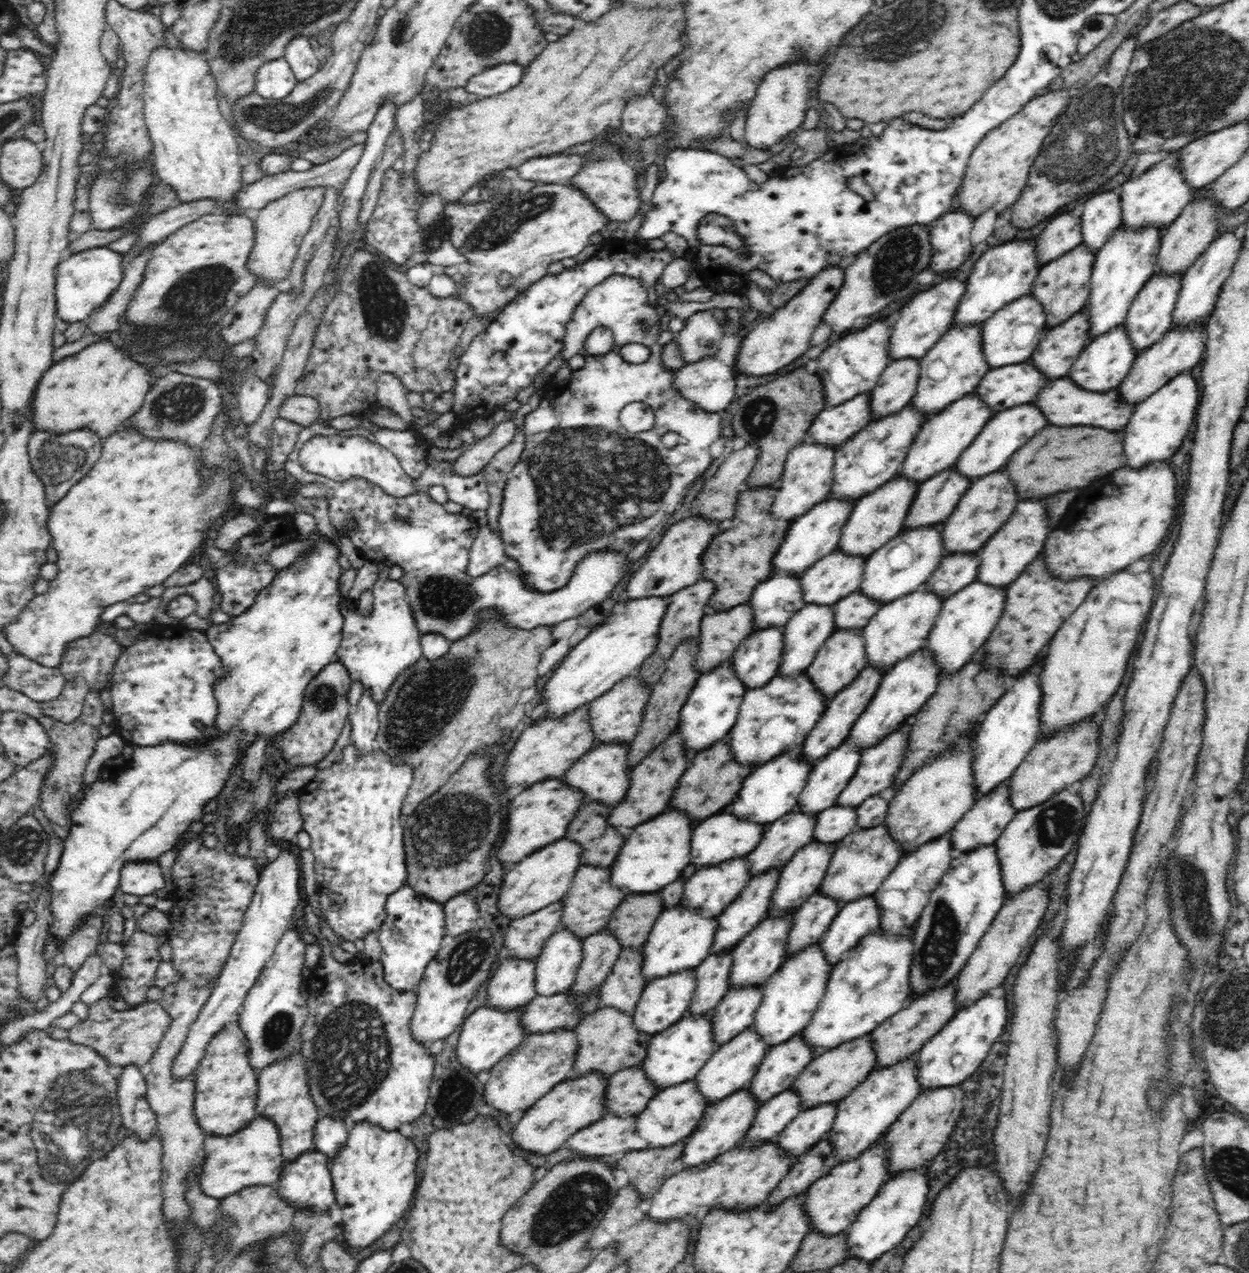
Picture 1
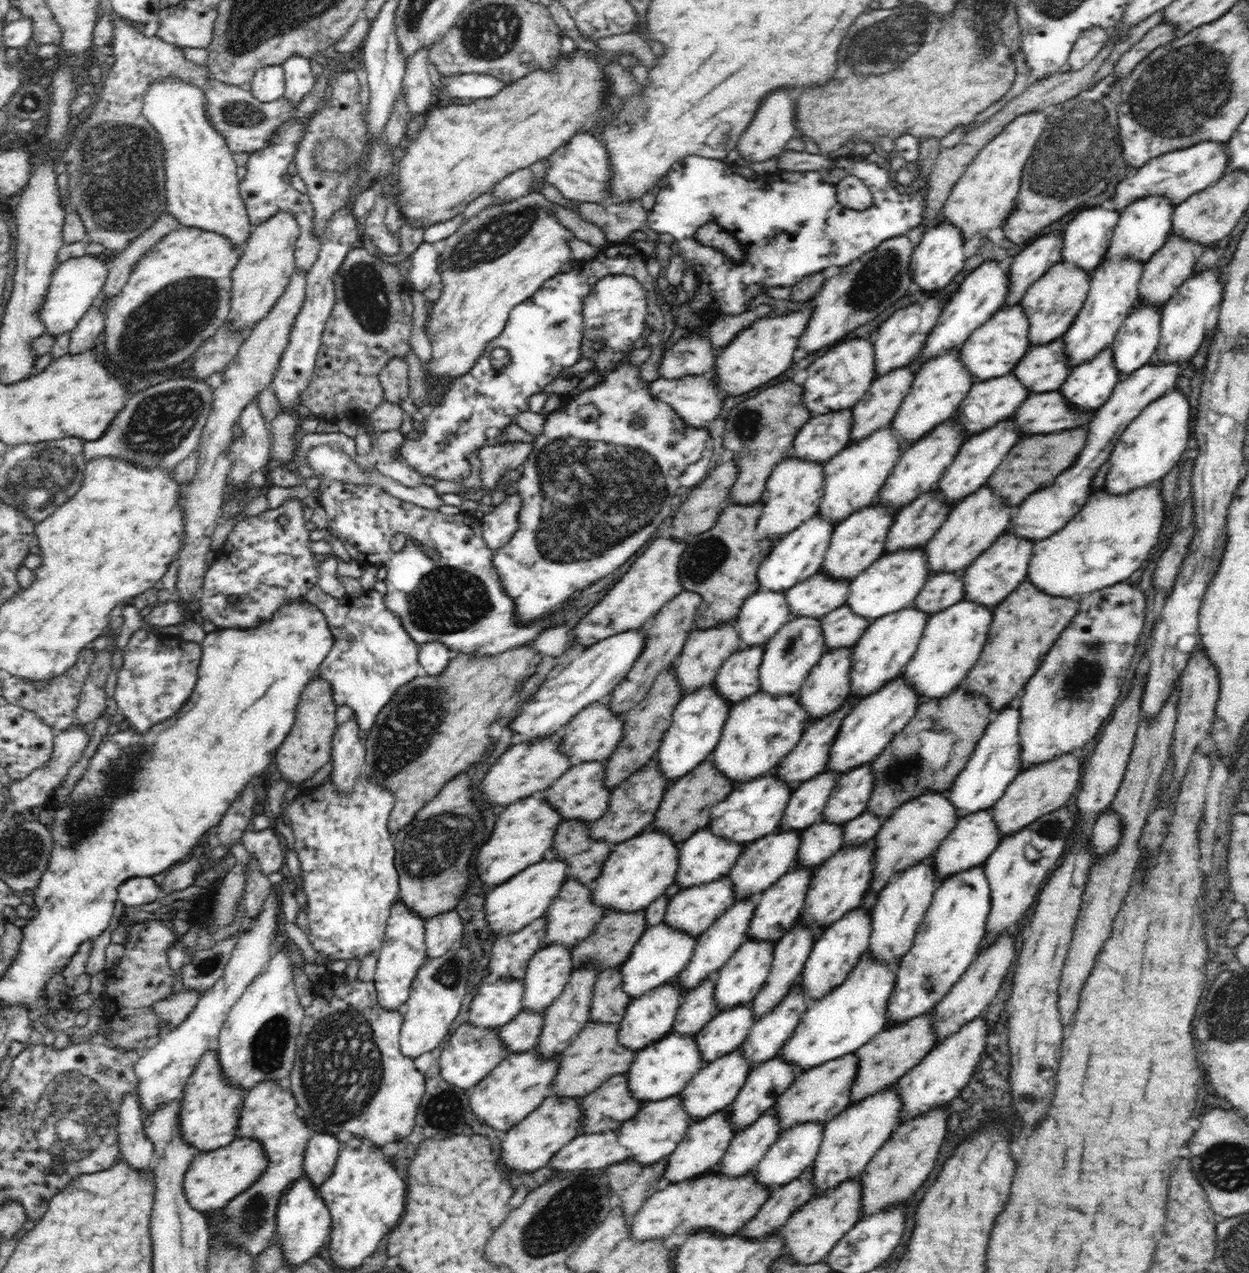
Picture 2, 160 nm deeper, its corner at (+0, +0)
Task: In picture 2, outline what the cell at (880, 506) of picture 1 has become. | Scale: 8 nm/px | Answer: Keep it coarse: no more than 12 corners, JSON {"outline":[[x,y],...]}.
{"outline":[[869,505],[837,524],[819,572],[852,580],[883,555],[898,511]]}

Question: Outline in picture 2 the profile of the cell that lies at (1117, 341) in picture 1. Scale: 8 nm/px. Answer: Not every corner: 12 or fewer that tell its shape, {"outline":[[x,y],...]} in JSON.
{"outline":[[1111,346],[1071,367],[1059,391],[1098,410],[1122,379]]}

